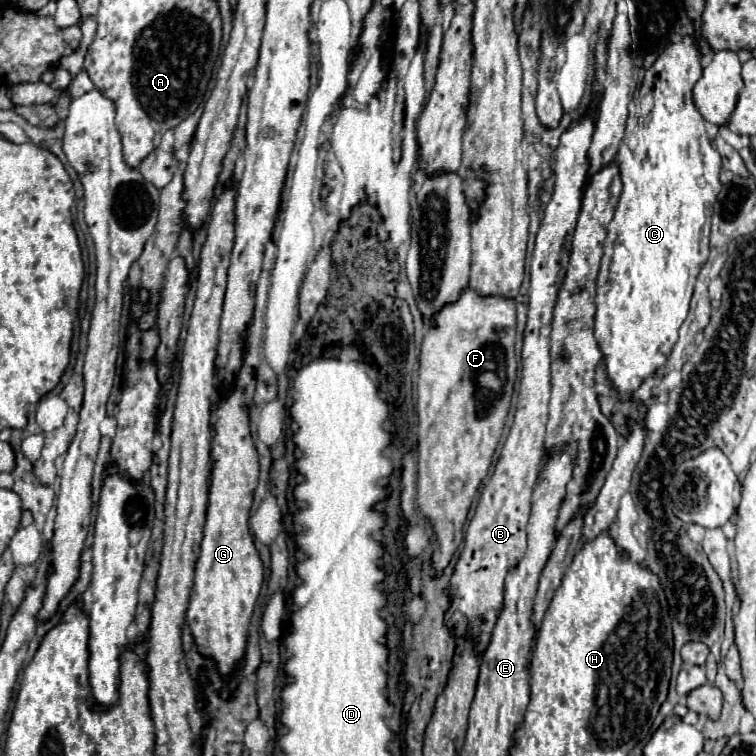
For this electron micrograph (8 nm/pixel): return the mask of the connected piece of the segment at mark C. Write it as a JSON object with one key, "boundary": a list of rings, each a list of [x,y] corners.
{"boundary":[[[694,22],[680,28],[680,40],[662,50],[656,62],[646,70],[640,98],[652,94],[652,110],[640,116],[630,108],[626,134],[616,154],[624,192],[620,196],[614,218],[604,240],[604,256],[596,278],[596,316],[594,336],[606,358],[608,378],[620,396],[630,396],[644,378],[664,366],[672,346],[678,340],[678,328],[688,314],[688,304],[694,292],[696,276],[710,252],[710,218],[712,206],[722,190],[720,170],[722,158],[706,134],[706,122],[694,106],[692,88],[702,78],[700,48],[694,36]]]}

